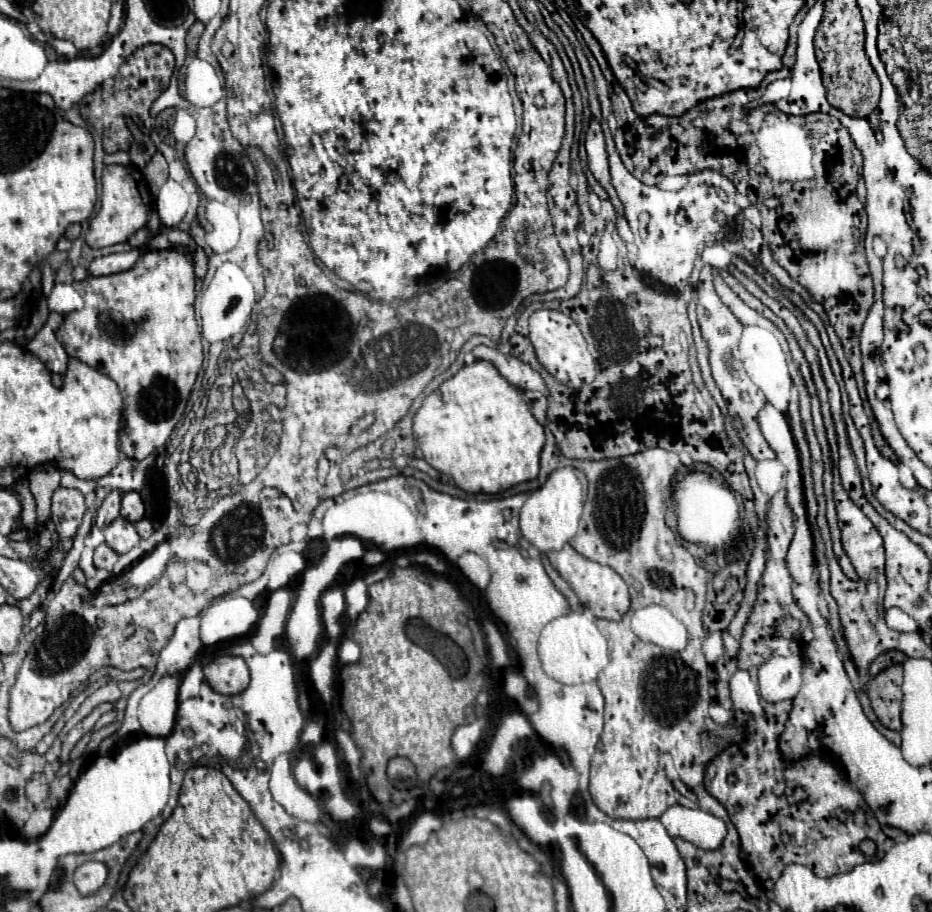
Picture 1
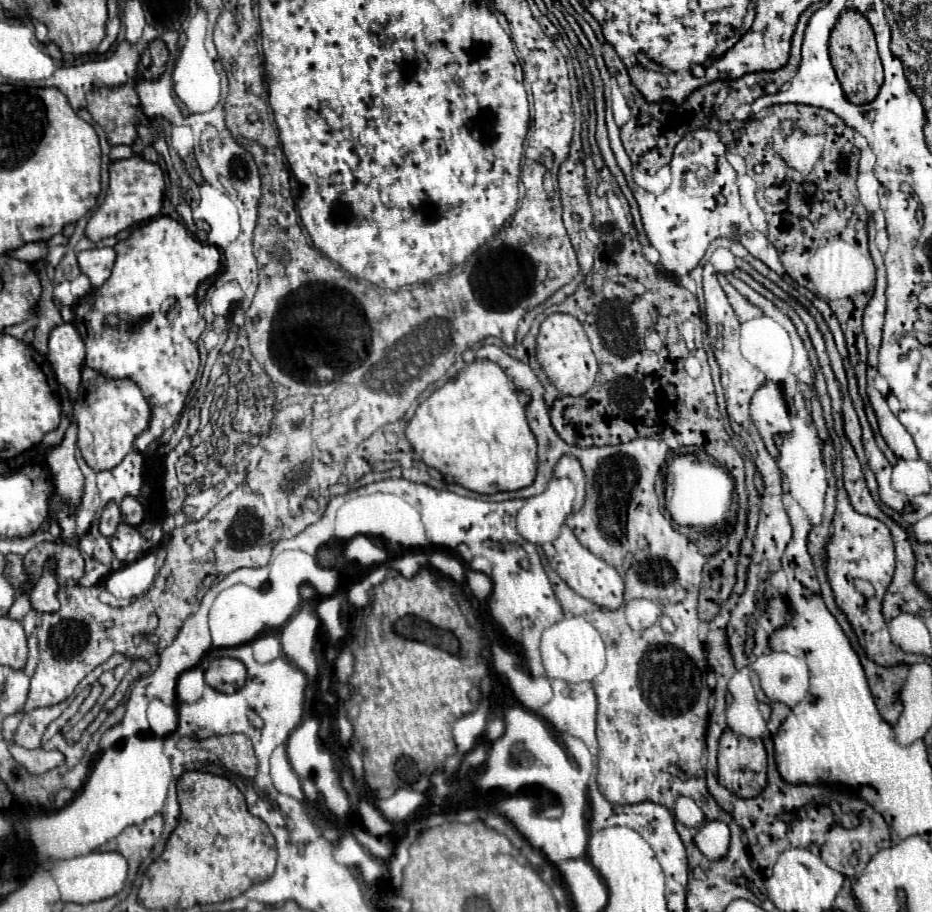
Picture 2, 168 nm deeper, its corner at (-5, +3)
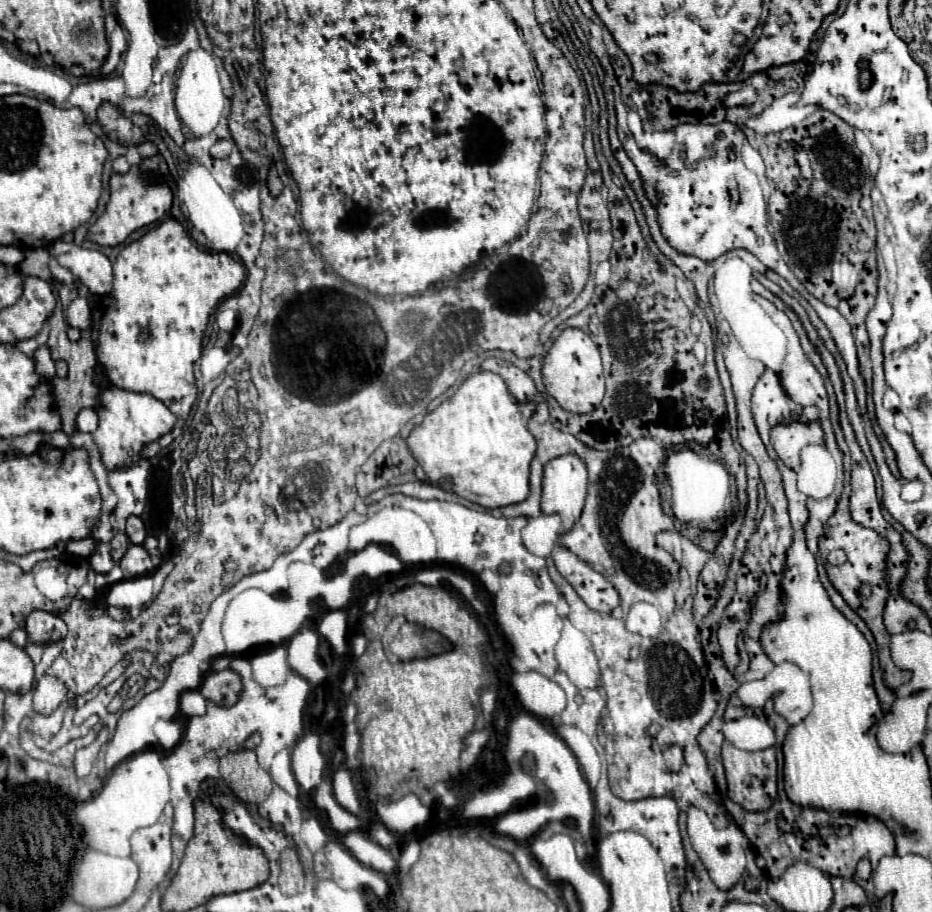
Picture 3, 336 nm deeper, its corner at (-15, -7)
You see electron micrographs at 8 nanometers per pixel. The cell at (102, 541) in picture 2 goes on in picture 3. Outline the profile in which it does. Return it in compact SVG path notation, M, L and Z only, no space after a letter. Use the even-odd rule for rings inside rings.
M99 543L97 551L91 555L91 567L97 571L97 573L109 573L113 569L113 559L111 559L111 547L107 543Z

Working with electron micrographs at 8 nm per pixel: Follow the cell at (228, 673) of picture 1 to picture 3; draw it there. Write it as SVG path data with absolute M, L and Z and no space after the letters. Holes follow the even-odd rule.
M225 669L225 671L211 671L199 691L203 693L205 699L221 705L221 707L231 707L239 701L239 693L243 691L243 685L239 681L239 673L235 673L233 669Z

